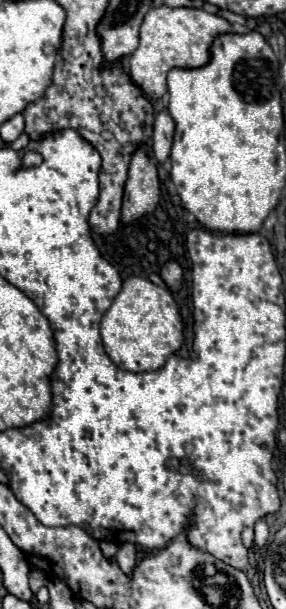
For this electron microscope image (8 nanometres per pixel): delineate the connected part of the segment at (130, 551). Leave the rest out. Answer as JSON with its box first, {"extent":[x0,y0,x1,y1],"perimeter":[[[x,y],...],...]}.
{"extent":[116,542,136,574],"perimeter":[[[128,542],[122,544],[120,550],[118,550],[118,554],[116,554],[116,560],[118,560],[118,566],[126,574],[130,574],[132,568],[134,568],[134,564],[136,564],[136,548],[134,548],[134,544],[128,544]]]}

